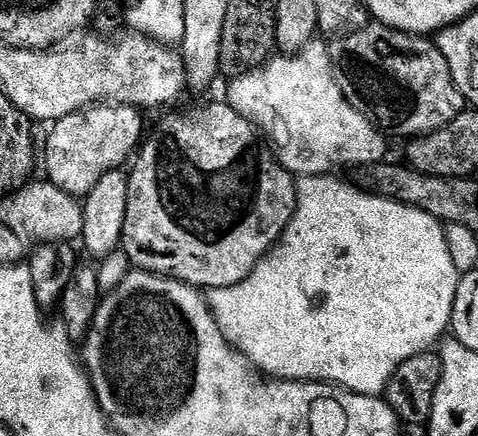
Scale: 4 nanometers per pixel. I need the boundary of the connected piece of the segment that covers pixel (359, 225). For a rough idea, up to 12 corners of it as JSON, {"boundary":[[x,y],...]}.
{"boundary":[[301,177],[232,318],[277,379],[380,396],[449,333],[439,218]]}

